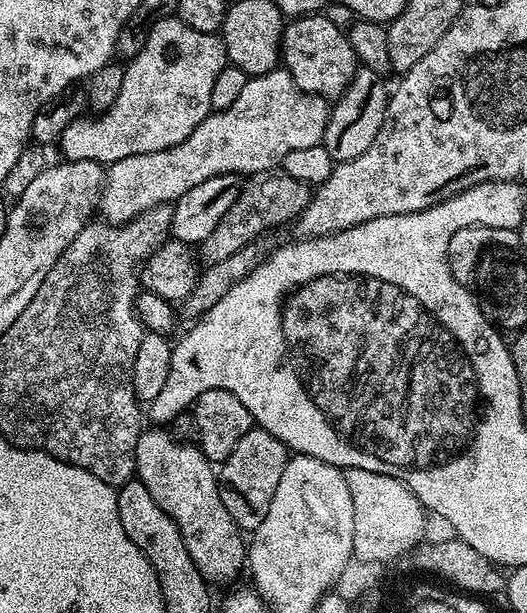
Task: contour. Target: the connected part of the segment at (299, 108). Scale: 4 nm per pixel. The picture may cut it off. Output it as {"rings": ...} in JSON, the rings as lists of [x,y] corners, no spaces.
{"rings":[[[284,68],[250,76],[231,107],[211,112],[180,144],[109,163],[104,170],[101,217],[115,224],[131,222],[148,208],[177,202],[188,188],[217,174],[249,176],[275,169],[290,152],[321,143],[331,109],[327,99],[300,89]]]}

